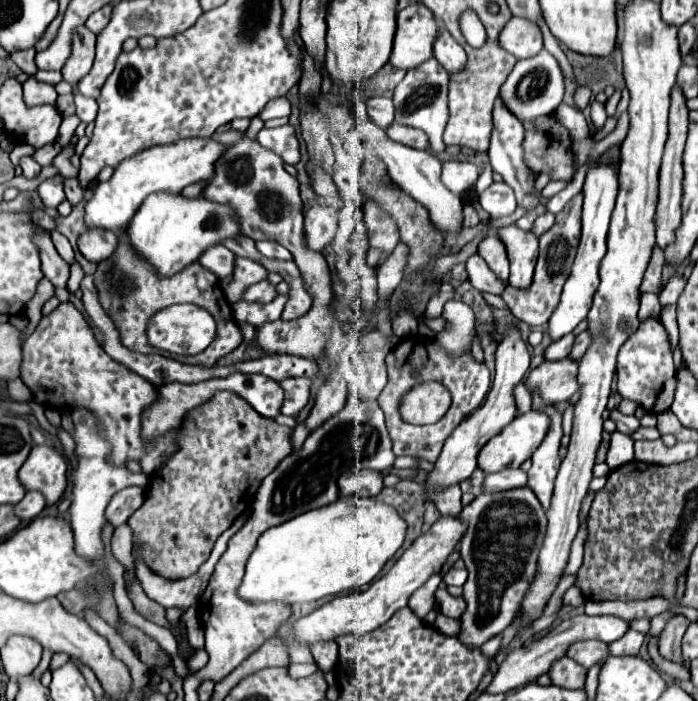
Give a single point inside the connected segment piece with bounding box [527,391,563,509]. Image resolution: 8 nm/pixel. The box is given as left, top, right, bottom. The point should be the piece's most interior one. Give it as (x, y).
(546, 460)

